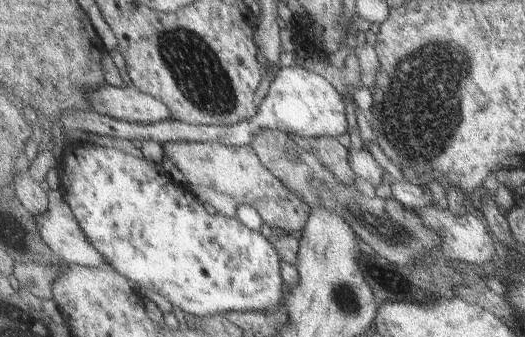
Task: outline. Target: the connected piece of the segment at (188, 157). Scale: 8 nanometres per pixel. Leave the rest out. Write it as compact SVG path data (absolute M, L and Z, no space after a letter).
M198 140L162 144L163 151L186 177L186 185L192 187L209 186L215 191L232 196L238 204L250 205L276 234L300 233L306 227L311 207L300 195L290 191L262 163L251 145L221 144Z

